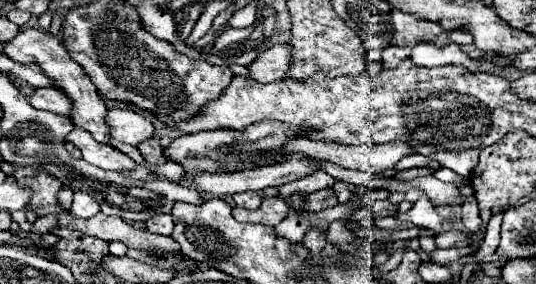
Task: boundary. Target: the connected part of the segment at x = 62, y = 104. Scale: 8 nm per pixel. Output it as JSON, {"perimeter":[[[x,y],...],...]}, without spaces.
{"perimeter":[[[57,87],[35,89],[29,103],[35,109],[45,109],[45,111],[51,111],[51,113],[57,113],[57,115],[67,115],[67,117],[71,115],[71,109],[73,109],[71,99]]]}

